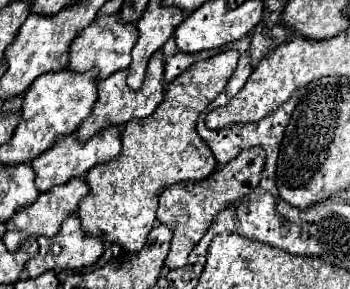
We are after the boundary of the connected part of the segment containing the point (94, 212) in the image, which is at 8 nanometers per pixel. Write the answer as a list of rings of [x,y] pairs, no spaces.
[[[232,49],[194,63],[168,85],[166,99],[152,117],[132,119],[124,125],[120,157],[92,167],[86,175],[90,193],[80,201],[78,217],[88,235],[100,237],[106,243],[118,243],[124,251],[140,251],[154,227],[162,191],[174,183],[204,179],[216,169],[216,159],[208,143],[196,131],[196,119],[220,95],[236,69],[236,61],[238,55]]]

